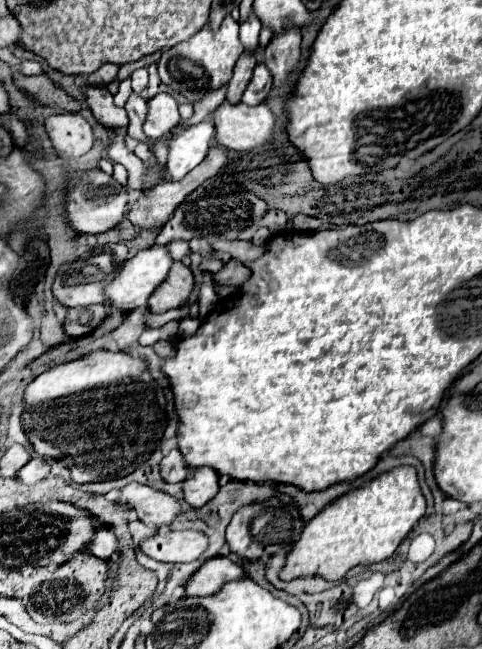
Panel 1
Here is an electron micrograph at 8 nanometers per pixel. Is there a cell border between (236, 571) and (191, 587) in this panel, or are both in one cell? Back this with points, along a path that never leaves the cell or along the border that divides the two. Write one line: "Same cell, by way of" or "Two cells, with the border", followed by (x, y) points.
Same cell, by way of (212, 570)

